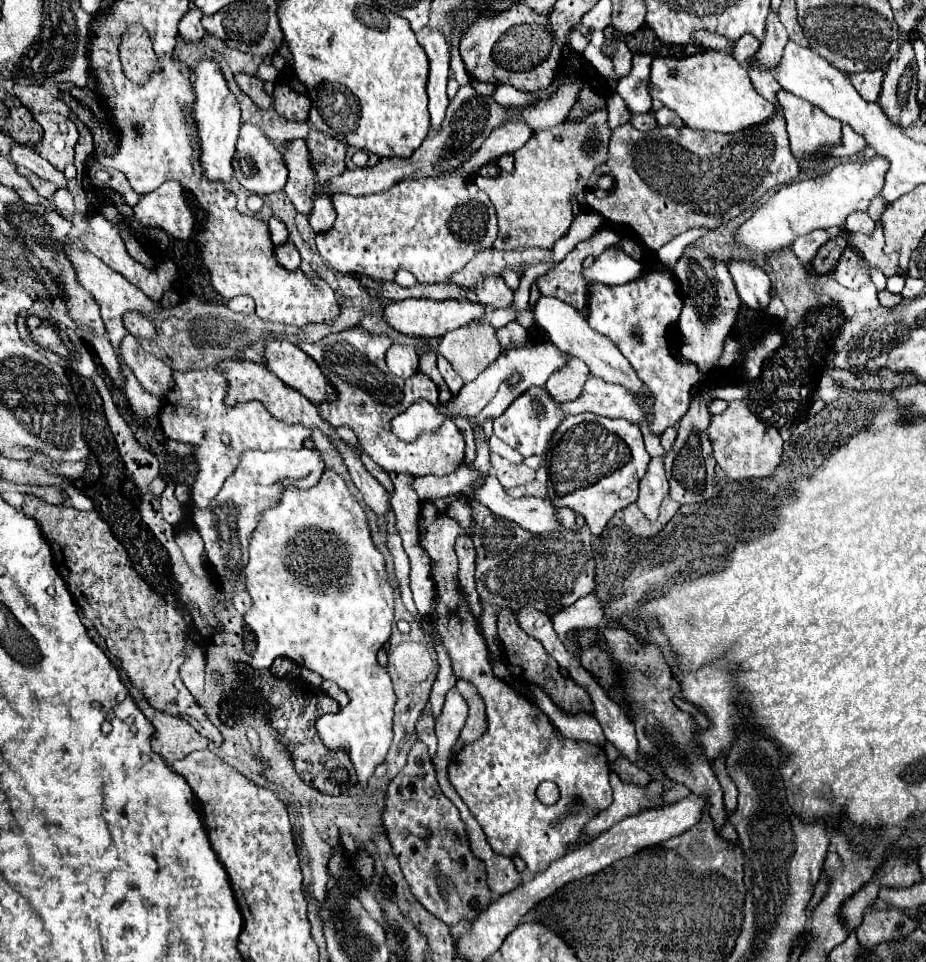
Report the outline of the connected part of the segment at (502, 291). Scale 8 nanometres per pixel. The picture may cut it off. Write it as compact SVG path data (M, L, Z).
M487 276L481 284L475 286L477 290L477 302L485 304L489 310L497 308L513 308L513 292L507 288L501 276Z

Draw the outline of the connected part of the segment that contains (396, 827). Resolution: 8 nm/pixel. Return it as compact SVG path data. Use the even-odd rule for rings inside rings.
M417 740L413 744L405 768L391 780L391 784L387 788L387 800L385 800L385 810L383 810L383 826L385 826L387 838L391 842L393 854L399 860L401 872L403 872L405 880L409 882L413 896L433 916L443 920L447 926L455 926L463 918L475 918L479 914L479 910L485 910L489 906L491 892L487 888L485 864L471 852L469 836L467 836L465 824L459 816L459 810L441 792L437 778L435 778L433 762L427 754L427 746L421 740Z

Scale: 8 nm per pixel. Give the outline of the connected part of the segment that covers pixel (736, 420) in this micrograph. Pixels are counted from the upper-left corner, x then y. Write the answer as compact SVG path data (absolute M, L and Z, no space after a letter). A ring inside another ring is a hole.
M745 400L731 402L723 414L713 416L709 426L709 438L713 444L713 456L717 464L733 480L743 480L751 476L757 476L757 478L771 476L779 466L779 456L783 452L783 442L785 442L777 428L767 426L757 416L753 416Z

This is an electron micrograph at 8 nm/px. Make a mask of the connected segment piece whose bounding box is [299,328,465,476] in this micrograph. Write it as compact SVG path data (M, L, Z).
M349 328L343 332L327 334L315 344L299 344L313 360L321 366L331 384L335 384L339 392L339 400L331 404L321 404L319 412L327 424L333 426L349 426L365 452L371 456L375 464L379 464L387 474L405 472L405 474L433 474L447 476L463 464L465 458L465 440L459 428L445 420L437 434L419 436L415 442L401 442L397 436L389 432L389 420L397 414L405 412L415 400L425 398L433 404L439 400L439 390L431 378L423 372L413 374L411 378L397 378L389 372L385 364L385 352L391 346L391 340L383 334L369 334L359 328Z

